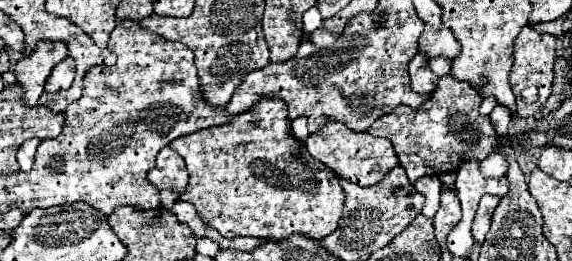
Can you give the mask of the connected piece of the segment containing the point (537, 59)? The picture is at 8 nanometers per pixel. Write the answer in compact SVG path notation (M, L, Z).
M524 26L518 38L514 40L514 66L510 72L510 84L512 84L512 92L516 94L520 118L532 118L546 104L552 92L554 60L556 60L556 36L542 34L532 26Z

